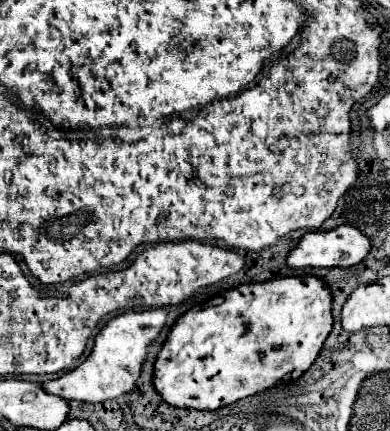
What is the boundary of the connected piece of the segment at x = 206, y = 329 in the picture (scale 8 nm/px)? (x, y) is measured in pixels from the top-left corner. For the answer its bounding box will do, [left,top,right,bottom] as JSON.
[152,275,332,411]

